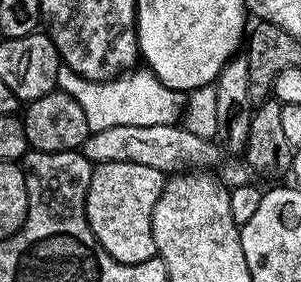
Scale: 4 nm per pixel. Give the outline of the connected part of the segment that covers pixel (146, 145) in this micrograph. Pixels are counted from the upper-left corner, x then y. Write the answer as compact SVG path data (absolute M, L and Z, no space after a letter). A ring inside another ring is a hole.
M175 122L164 126L112 126L108 130L96 130L90 133L80 151L94 166L108 162L140 162L140 166L152 166L164 174L177 174L187 170L213 169L213 164L224 155L223 149L217 144L218 149L214 143L213 139L192 134L181 123Z

